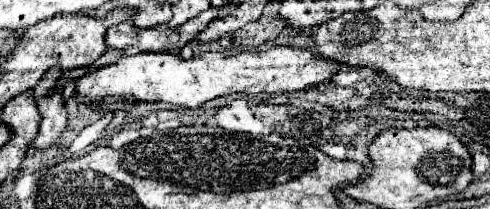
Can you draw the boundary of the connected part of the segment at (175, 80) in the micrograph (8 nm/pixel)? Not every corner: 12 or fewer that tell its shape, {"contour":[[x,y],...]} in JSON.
{"contour":[[275,46],[121,56],[77,80],[105,96],[199,108],[231,92],[295,92],[337,62]]}

